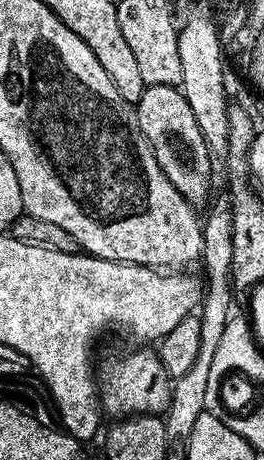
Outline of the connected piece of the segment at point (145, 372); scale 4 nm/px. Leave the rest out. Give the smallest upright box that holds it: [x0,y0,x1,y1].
[98,348,173,420]

